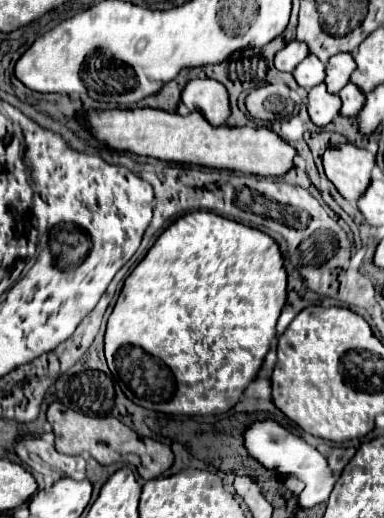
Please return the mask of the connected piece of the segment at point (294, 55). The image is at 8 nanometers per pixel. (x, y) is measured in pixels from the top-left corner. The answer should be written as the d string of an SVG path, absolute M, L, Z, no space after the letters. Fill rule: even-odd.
M290 41L284 49L276 53L274 65L278 71L294 71L298 63L302 63L308 57L308 47L304 41Z

